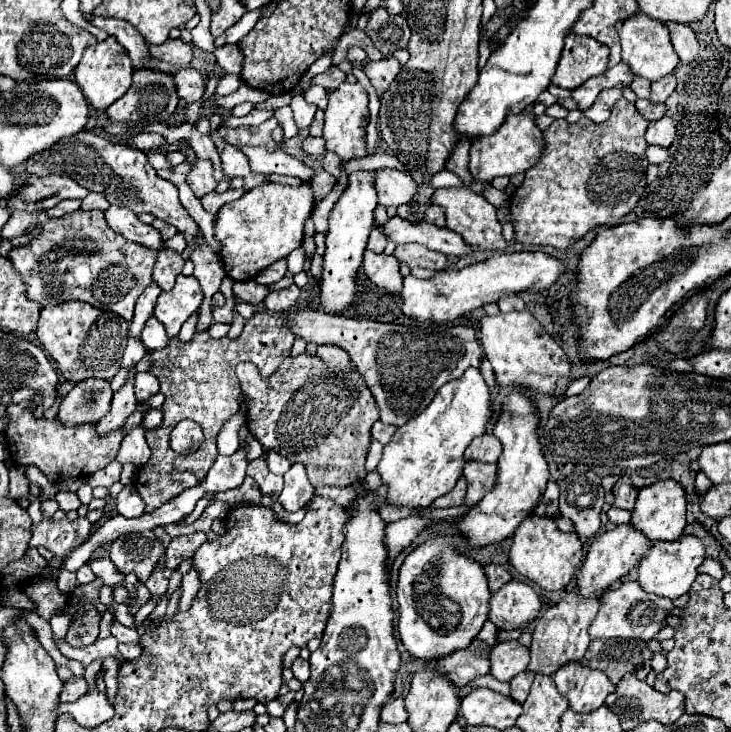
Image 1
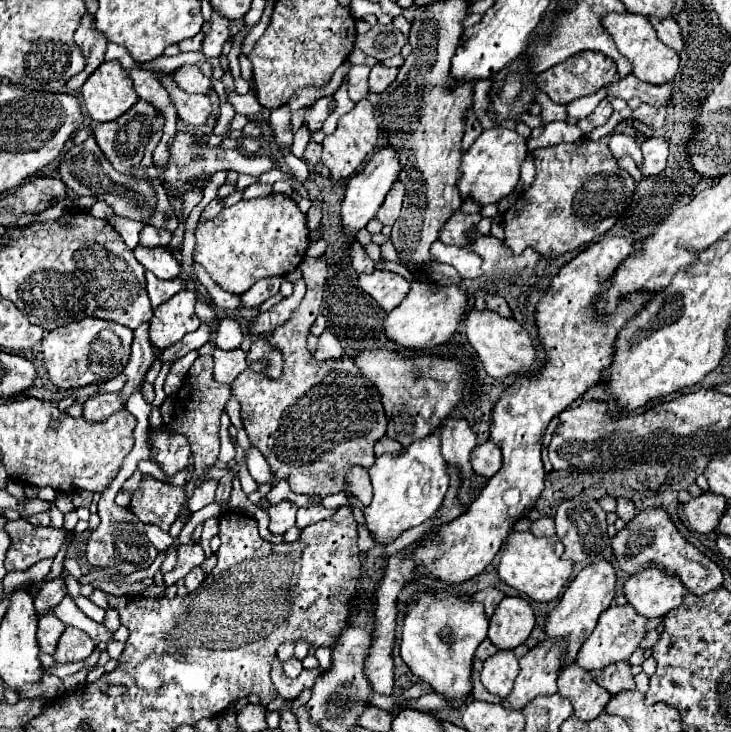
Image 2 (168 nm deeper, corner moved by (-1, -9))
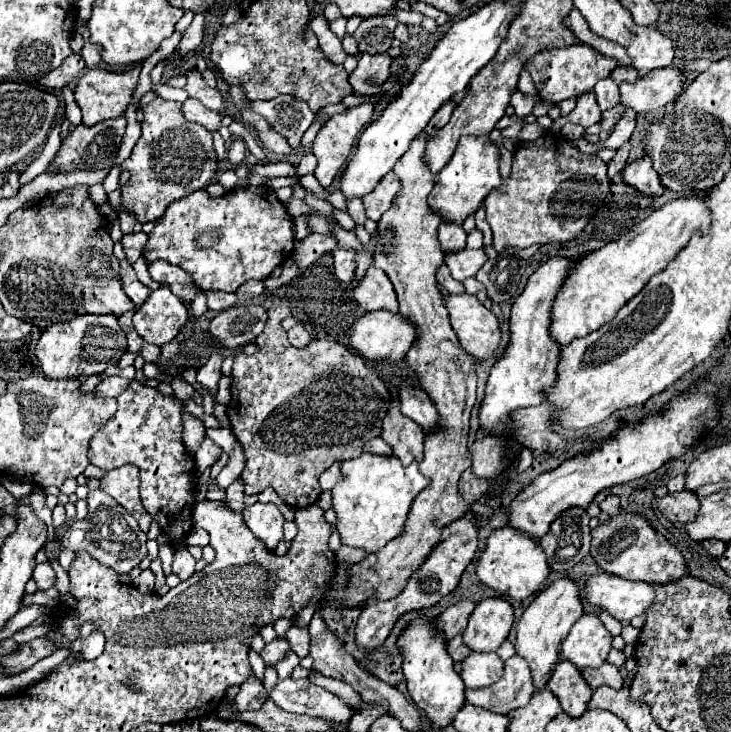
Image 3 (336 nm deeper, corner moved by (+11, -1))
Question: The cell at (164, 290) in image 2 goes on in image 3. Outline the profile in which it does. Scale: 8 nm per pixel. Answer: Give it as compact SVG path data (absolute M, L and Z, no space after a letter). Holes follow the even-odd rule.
M120 261L120 281L122 281L124 293L132 299L132 303L138 309L148 299L150 289L138 281L138 277L134 273L134 267L130 263L126 263L126 261Z

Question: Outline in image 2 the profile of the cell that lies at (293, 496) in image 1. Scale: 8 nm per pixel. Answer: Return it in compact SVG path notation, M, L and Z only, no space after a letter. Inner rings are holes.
M288 499L280 501L278 505L272 505L268 509L268 515L270 515L270 531L282 535L290 527L294 527L296 525L296 511L298 511L298 507L292 501L288 501Z

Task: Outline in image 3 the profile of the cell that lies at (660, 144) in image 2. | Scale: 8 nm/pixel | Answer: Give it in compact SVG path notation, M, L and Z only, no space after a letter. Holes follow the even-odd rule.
M648 155L630 163L624 169L624 183L636 187L642 195L648 197L660 197L664 193L660 179L652 167L652 159L648 159Z

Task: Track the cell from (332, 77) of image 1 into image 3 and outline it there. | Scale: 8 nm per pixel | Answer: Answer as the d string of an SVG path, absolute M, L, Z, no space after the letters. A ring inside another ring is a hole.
M278 95L270 101L252 101L252 111L260 113L270 127L280 133L292 149L300 147L304 131L312 125L314 113L304 101L298 101L290 95Z

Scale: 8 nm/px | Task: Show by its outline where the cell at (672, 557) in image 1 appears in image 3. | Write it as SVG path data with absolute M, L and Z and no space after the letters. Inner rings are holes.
M596 573L586 581L582 599L600 611L610 613L618 621L630 621L642 615L654 599L652 585L620 579L608 573Z

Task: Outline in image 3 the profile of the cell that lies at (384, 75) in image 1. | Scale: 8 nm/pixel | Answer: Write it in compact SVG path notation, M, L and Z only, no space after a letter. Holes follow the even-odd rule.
M364 53L358 61L358 67L350 73L348 79L348 83L354 89L354 95L364 95L364 97L380 95L382 85L390 77L390 63L392 57L388 53L376 53L376 55Z

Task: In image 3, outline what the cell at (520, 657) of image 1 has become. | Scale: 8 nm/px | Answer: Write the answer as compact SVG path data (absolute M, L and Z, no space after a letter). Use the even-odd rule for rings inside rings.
M470 653L462 661L460 677L468 689L488 687L504 673L504 663L496 653Z

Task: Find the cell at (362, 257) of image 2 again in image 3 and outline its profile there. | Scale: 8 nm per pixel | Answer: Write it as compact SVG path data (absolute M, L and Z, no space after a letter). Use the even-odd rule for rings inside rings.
M334 249L334 273L342 283L350 283L356 263L354 263L354 251L346 251L346 249Z

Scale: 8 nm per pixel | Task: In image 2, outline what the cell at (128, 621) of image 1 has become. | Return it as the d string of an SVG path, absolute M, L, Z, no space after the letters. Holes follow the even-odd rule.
M80 595L73 599L73 601L78 605L78 608L92 620L100 624L104 622L105 610L96 606L89 598Z

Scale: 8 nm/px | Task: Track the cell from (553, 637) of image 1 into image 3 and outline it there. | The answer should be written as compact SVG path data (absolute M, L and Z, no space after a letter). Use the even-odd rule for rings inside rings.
M514 655L504 663L504 675L498 683L482 689L468 689L466 701L486 711L506 715L512 709L524 707L530 701L532 693L534 685L528 665L524 659Z

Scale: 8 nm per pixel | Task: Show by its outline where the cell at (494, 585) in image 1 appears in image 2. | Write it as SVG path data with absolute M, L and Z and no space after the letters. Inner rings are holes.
M486 587L486 589L478 591L478 593L474 593L474 599L484 603L488 617L494 613L494 609L498 607L498 603L500 603L504 597L506 597L506 595L504 595L500 589L496 589L496 587Z

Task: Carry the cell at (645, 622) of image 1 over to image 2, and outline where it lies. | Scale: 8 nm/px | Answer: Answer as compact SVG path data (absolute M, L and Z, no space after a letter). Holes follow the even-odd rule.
M630 603L610 605L600 615L598 625L592 631L592 635L582 643L582 647L576 655L576 663L580 667L584 667L586 671L592 671L592 669L616 663L616 661L628 661L630 655L640 647L640 641L646 637L646 625L648 625L648 617L636 615L636 609L632 609Z

